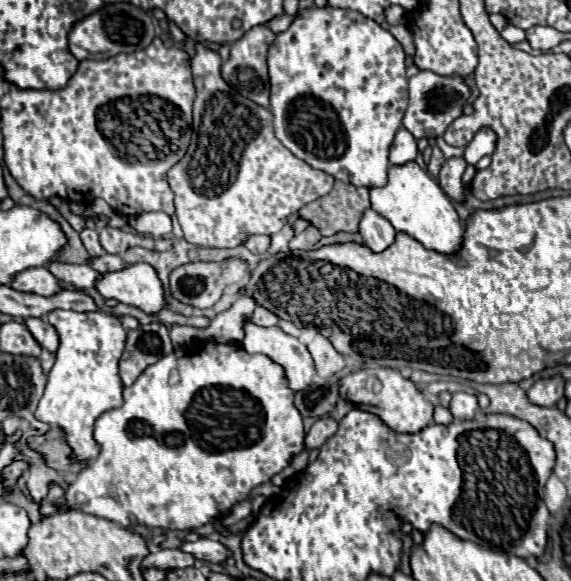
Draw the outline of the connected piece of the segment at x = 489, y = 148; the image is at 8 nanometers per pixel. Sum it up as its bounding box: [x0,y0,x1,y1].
[465,127,497,165]

